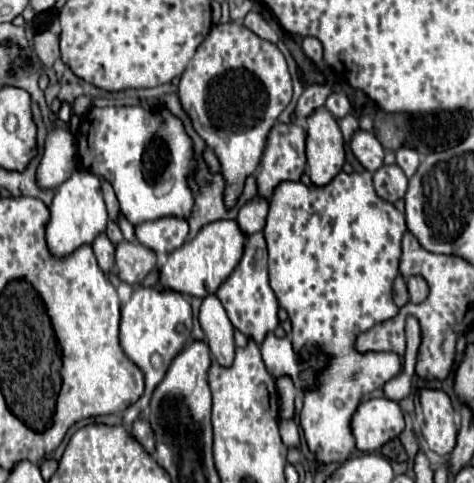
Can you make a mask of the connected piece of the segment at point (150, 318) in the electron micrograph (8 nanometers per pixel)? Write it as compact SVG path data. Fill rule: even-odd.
M136 286L132 292L132 298L122 304L120 310L120 346L124 350L124 354L146 374L148 384L146 384L146 392L144 396L138 400L140 412L148 406L148 398L150 392L154 390L154 384L150 384L150 380L154 378L154 382L158 384L160 378L166 374L172 358L176 354L180 354L180 350L184 350L186 342L190 340L193 326L193 311L188 298L176 290L168 290L168 288L148 288L148 286ZM154 352L160 352L164 358L164 366L160 370L154 370L148 362L150 356Z

